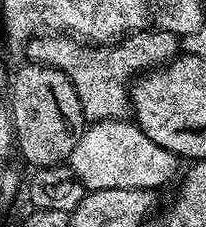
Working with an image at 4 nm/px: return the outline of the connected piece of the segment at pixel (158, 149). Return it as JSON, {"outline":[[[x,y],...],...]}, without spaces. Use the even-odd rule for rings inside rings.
{"outline":[[[125,119],[120,120],[98,120],[90,124],[82,132],[75,149],[69,155],[67,160],[72,176],[83,185],[88,191],[98,191],[99,189],[129,189],[129,188],[147,188],[156,190],[160,186],[169,182],[175,175],[180,160],[177,155],[171,154],[169,150],[151,141],[146,134],[143,134],[141,128],[134,122]]]}

